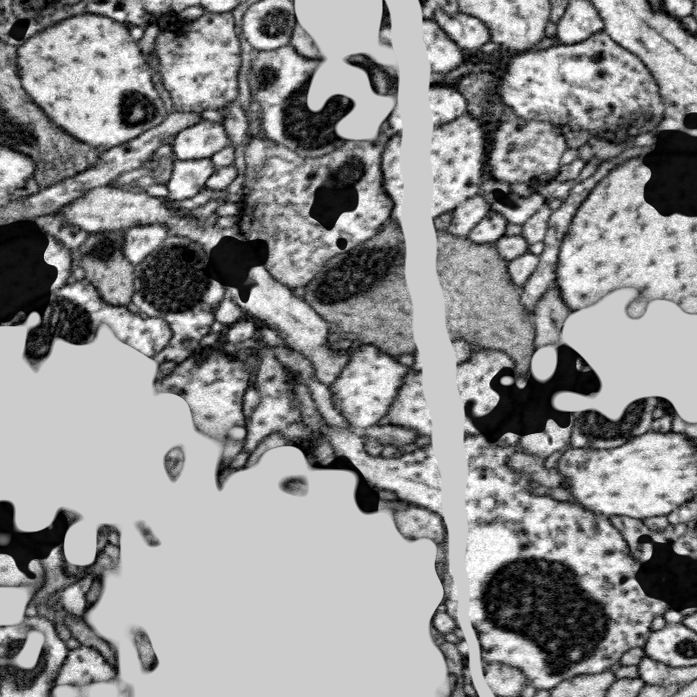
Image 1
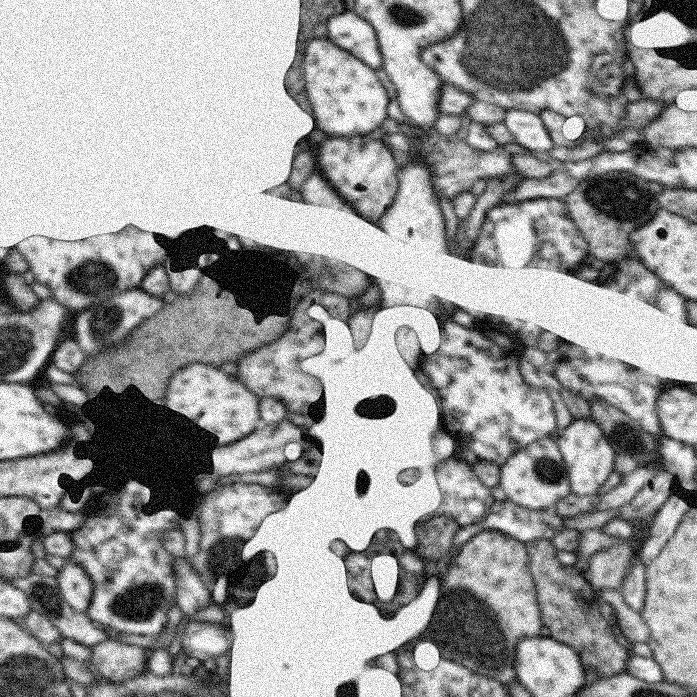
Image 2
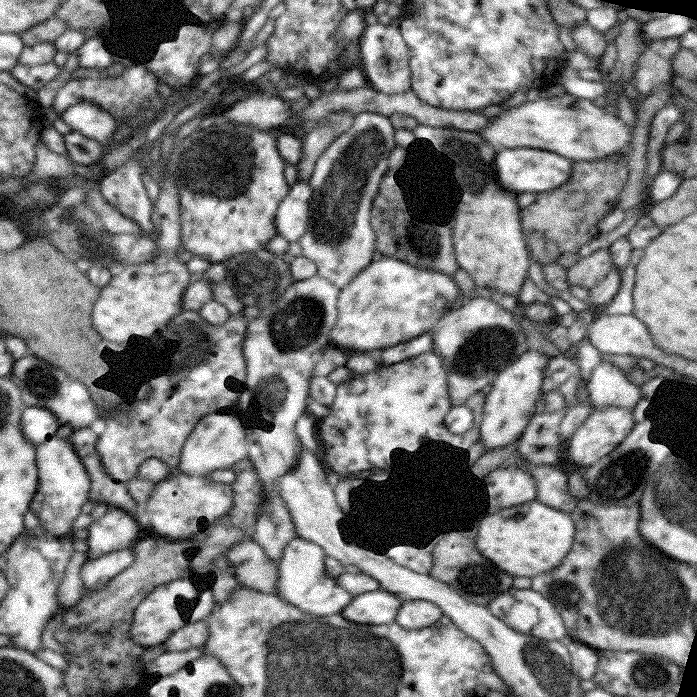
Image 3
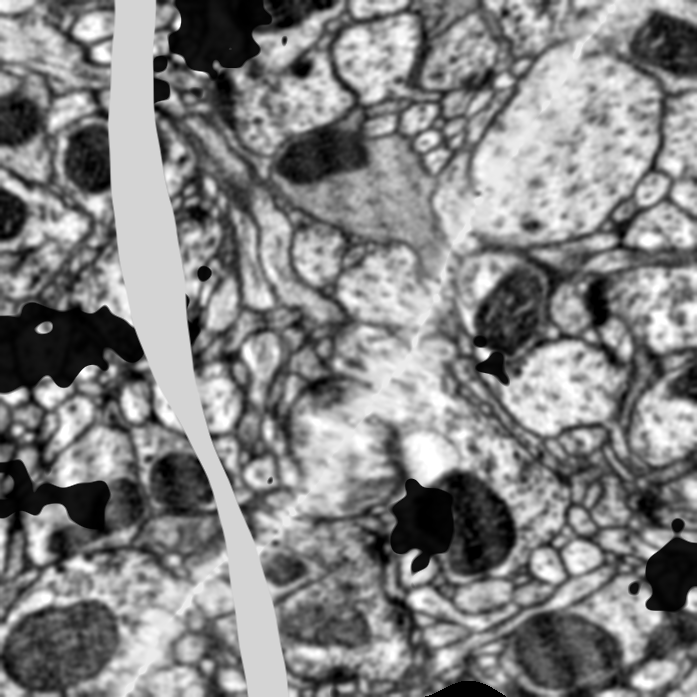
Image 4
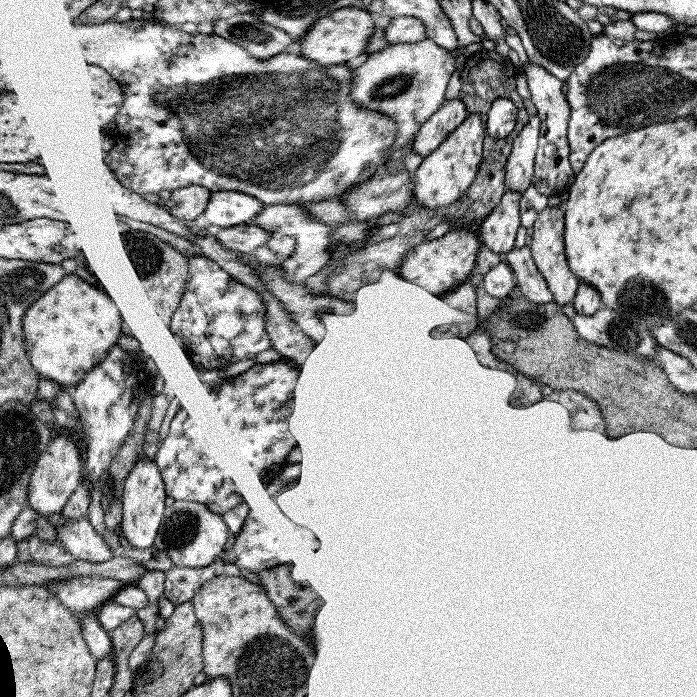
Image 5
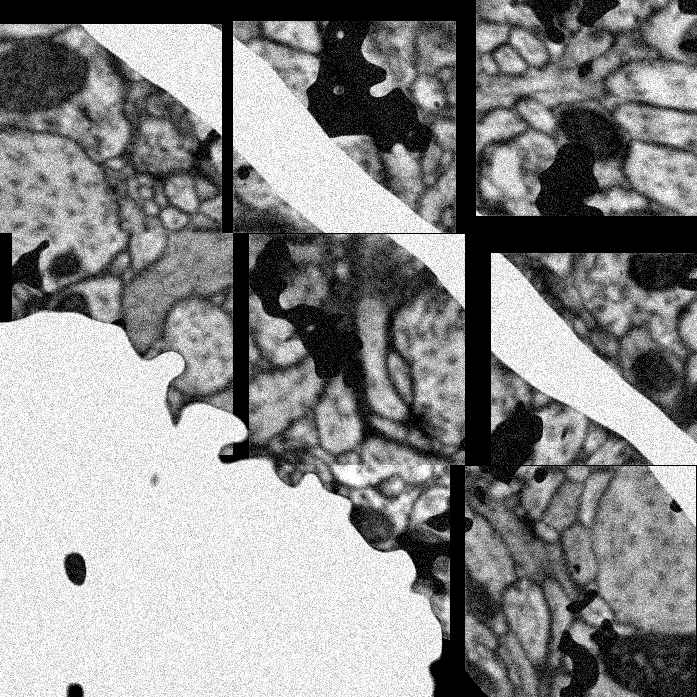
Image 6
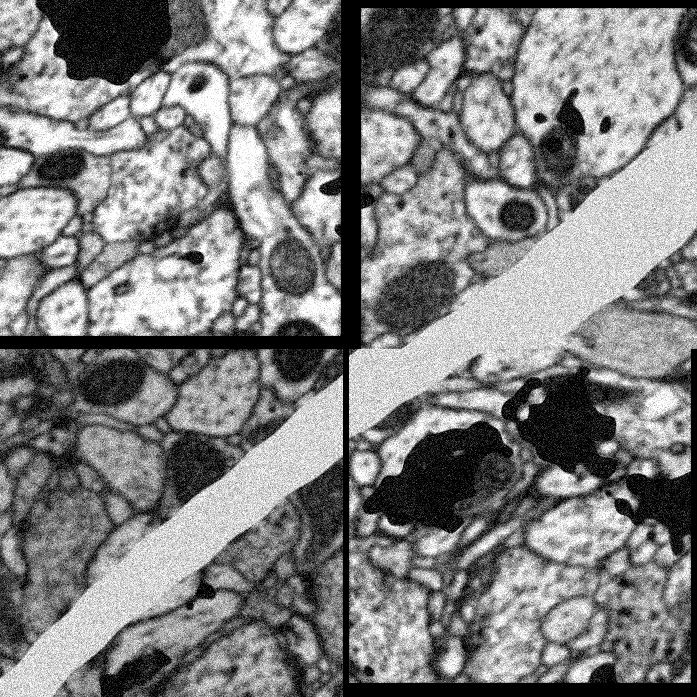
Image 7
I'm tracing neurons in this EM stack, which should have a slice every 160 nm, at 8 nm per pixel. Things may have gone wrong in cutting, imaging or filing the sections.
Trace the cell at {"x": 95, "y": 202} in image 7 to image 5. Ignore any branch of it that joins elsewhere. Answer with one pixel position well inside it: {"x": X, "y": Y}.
{"x": 158, "y": 271}

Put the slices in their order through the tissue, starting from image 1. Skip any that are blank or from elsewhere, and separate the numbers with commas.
1, 4, 6, 2, 5, 3, 7

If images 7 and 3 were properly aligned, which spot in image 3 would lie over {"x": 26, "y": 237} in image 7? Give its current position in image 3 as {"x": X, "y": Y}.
{"x": 518, "y": 522}

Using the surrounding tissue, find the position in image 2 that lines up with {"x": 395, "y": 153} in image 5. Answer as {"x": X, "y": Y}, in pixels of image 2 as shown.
{"x": 407, "y": 69}

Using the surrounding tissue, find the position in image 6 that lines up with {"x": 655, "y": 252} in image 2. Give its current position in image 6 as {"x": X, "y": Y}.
{"x": 638, "y": 181}

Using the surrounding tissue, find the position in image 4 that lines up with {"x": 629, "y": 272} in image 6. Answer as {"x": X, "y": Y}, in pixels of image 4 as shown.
{"x": 22, "y": 224}

